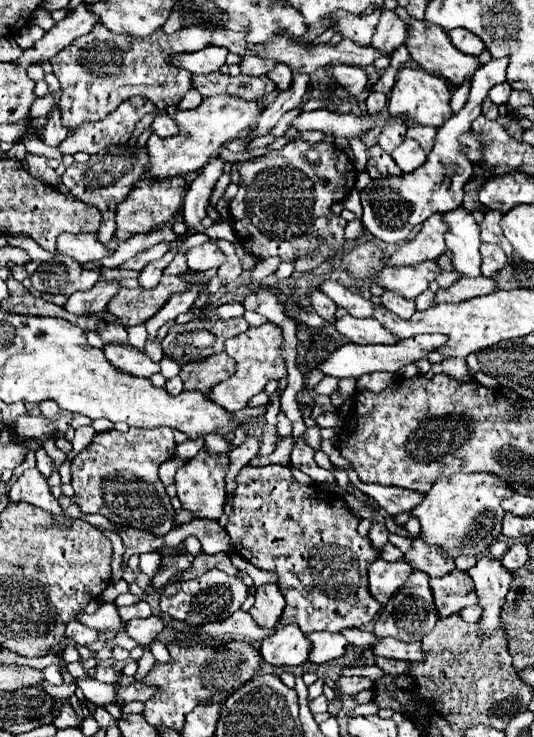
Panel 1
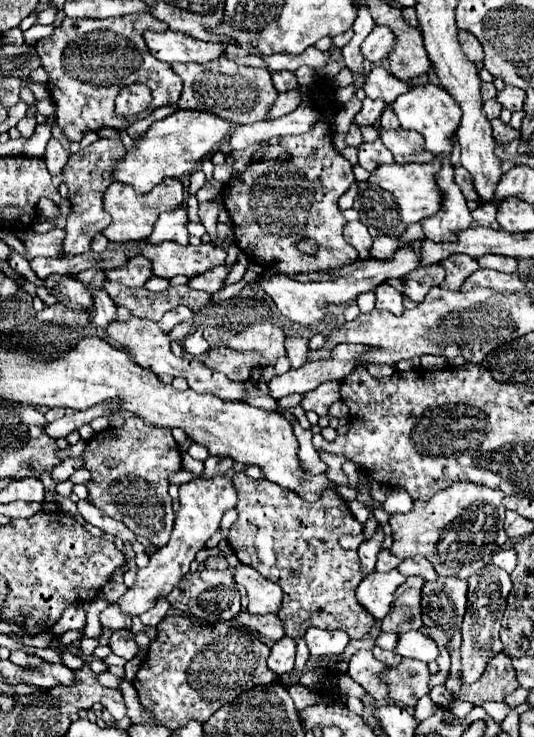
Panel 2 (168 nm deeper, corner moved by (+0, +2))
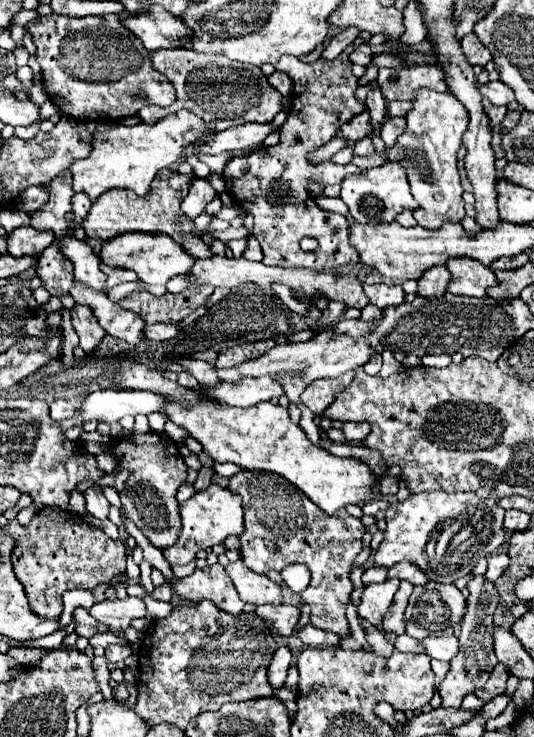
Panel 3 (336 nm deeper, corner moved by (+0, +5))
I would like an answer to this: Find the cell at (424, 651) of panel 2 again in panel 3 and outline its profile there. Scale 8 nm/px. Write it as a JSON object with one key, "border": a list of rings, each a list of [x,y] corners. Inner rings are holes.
{"border":[[[429,636],[429,638],[421,640],[421,646],[429,658],[437,658],[437,660],[445,660],[445,662],[449,662],[459,650],[459,642],[455,636],[447,636],[447,638]]]}

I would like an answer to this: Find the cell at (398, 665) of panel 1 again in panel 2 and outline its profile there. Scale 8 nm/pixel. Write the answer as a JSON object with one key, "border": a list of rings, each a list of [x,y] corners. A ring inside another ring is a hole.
{"border":[[[373,647],[373,655],[375,655],[375,659],[379,659],[379,661],[385,663],[385,665],[397,665],[397,661],[401,661],[401,657],[399,657],[397,653],[393,653],[393,651],[383,651],[383,649],[379,649],[379,647]]]}

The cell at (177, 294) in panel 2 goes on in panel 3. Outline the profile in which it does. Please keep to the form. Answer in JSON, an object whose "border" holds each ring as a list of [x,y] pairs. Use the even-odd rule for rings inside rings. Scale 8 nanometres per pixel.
{"border":[[[191,286],[179,294],[153,296],[149,292],[131,292],[119,306],[137,312],[147,324],[157,322],[179,322],[189,316],[195,308],[205,304],[213,294],[213,286]]]}

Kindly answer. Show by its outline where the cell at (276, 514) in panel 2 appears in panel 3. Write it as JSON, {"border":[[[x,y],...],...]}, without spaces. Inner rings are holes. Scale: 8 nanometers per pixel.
{"border":[[[243,470],[229,480],[227,488],[243,498],[245,530],[239,536],[239,552],[245,566],[277,582],[283,588],[283,604],[297,608],[307,604],[311,608],[311,626],[329,630],[339,638],[351,638],[345,608],[353,592],[349,572],[361,552],[361,536],[365,534],[361,520],[349,516],[345,508],[337,510],[337,514],[323,512],[299,488],[273,472],[251,474],[249,470]],[[291,562],[307,564],[311,570],[311,582],[301,594],[291,592],[279,576],[281,568]]]}

